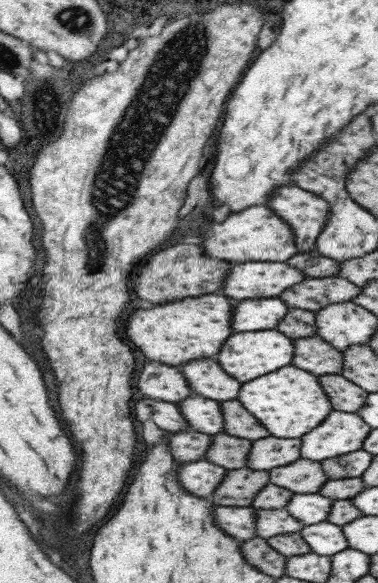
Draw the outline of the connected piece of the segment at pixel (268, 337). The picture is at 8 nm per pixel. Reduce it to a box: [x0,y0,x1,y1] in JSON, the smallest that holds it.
[214,328,293,384]

